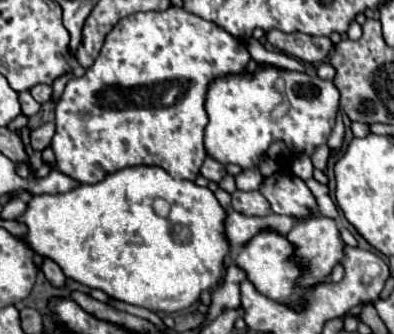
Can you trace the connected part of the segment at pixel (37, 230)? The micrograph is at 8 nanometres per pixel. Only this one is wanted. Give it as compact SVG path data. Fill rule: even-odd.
M134 166L108 174L98 184L80 184L64 194L32 196L26 212L18 218L28 232L22 240L42 258L54 260L66 278L88 288L98 288L110 298L148 308L152 312L178 312L200 298L202 290L216 286L222 276L222 256L228 250L224 236L224 208L216 196L188 180L174 180L158 166ZM164 198L170 204L168 216L154 212L154 200Z

